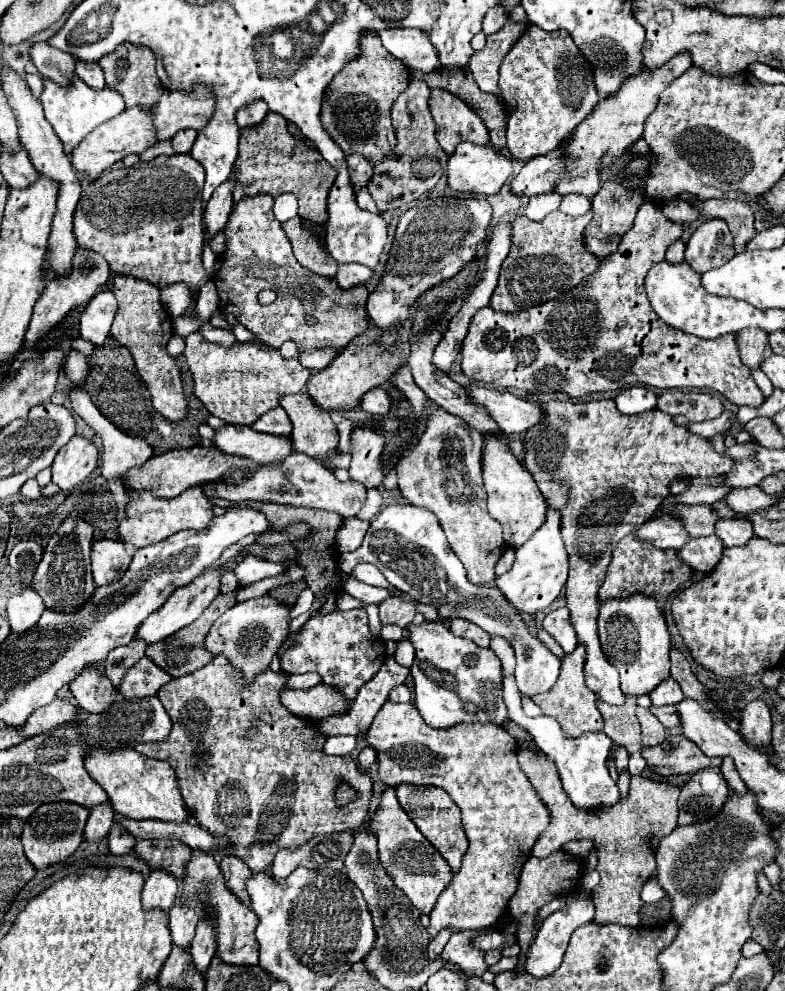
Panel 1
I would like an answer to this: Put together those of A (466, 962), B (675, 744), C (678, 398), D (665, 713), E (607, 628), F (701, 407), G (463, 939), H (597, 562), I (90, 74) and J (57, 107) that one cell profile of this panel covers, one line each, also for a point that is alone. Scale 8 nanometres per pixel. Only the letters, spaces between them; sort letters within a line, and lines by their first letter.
A G
B
C F
D
E
H
I
J

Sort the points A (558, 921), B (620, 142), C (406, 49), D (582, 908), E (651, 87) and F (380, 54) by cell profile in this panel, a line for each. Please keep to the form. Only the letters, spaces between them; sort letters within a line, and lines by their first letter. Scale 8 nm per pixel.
A D
B E
C
F

